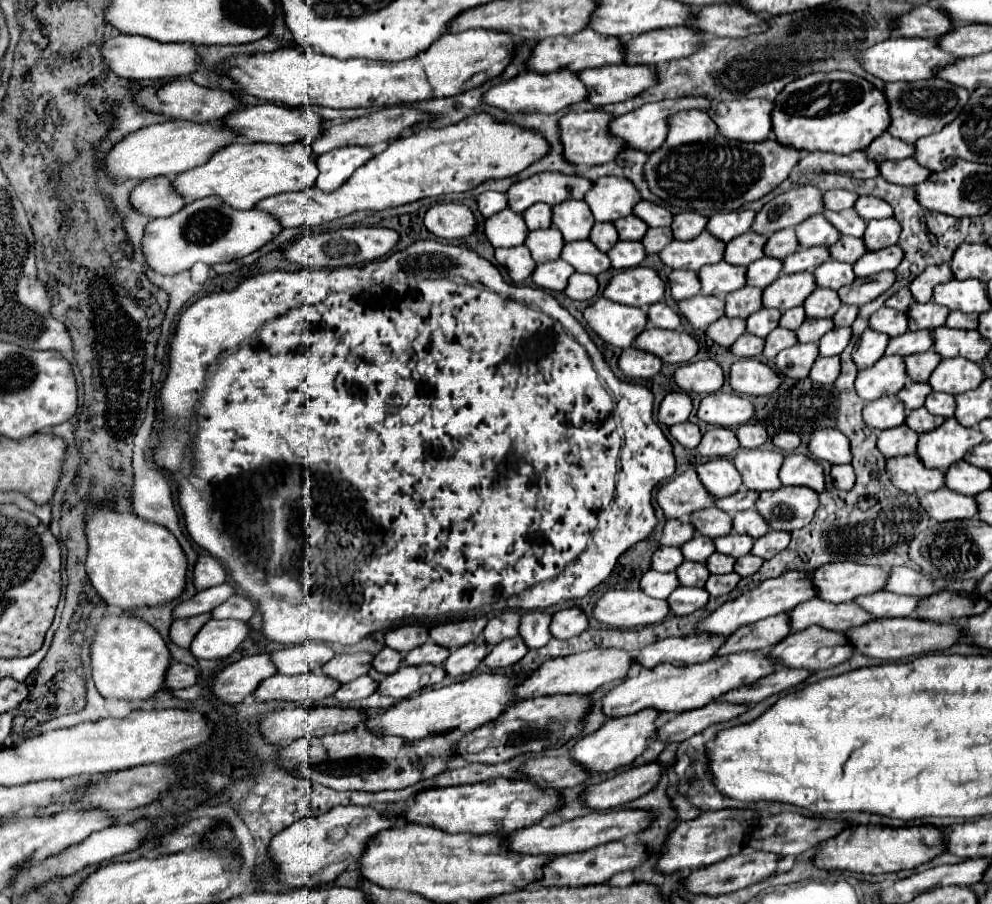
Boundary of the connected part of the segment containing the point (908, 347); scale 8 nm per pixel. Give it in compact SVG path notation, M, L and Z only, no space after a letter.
M923 329L923 331L907 331L899 337L893 337L887 345L885 355L913 355L913 353L921 353L933 347L933 331L931 329Z

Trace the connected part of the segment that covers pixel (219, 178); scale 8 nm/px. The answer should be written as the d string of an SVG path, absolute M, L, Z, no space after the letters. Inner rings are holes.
M231 143L215 153L205 165L189 169L173 179L175 191L185 197L187 203L217 195L233 209L253 209L261 199L285 193L303 191L313 187L319 177L317 155L307 145L269 145L269 143Z

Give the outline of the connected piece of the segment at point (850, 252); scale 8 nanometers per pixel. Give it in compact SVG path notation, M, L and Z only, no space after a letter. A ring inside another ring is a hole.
M841 237L835 245L829 247L831 257L837 261L845 261L845 263L855 263L857 259L861 259L865 255L865 241L857 239L857 237Z

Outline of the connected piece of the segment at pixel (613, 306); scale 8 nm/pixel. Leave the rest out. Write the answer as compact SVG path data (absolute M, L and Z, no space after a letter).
M599 297L583 311L587 325L609 345L627 349L647 327L647 311Z

